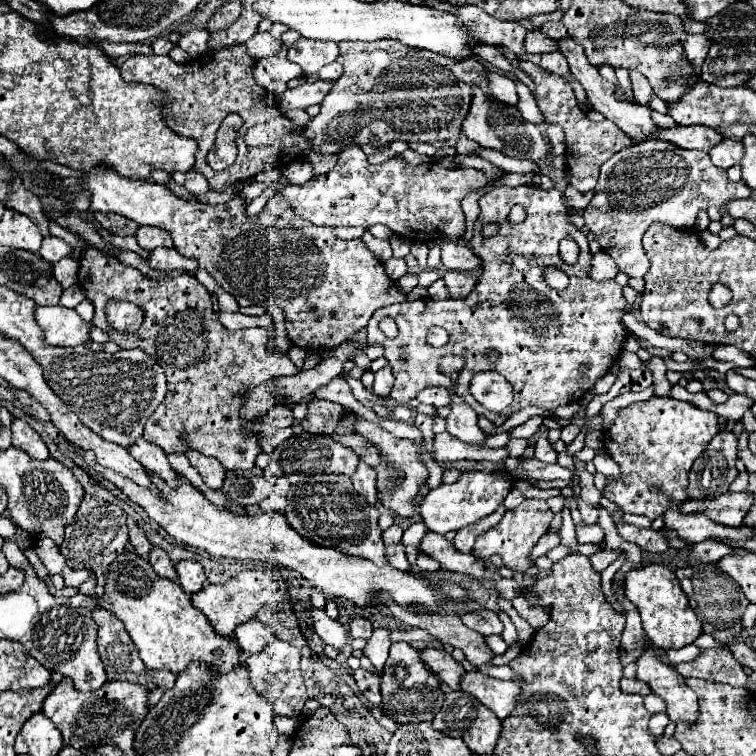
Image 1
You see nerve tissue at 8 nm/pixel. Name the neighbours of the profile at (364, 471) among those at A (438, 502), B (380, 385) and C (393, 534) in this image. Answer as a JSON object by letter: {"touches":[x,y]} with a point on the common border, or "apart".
{"A":"apart","B":"apart","C":"apart"}

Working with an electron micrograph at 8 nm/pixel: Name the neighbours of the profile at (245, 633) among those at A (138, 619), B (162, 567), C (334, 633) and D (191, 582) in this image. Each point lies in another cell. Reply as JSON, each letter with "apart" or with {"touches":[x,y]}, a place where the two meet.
{"A":{"touches":[237,641]},"B":"apart","C":"apart","D":"apart"}

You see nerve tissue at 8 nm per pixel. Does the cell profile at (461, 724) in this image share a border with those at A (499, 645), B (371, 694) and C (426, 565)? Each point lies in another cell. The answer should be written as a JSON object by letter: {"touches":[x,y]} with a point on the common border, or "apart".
{"A":"apart","B":"apart","C":"apart"}

